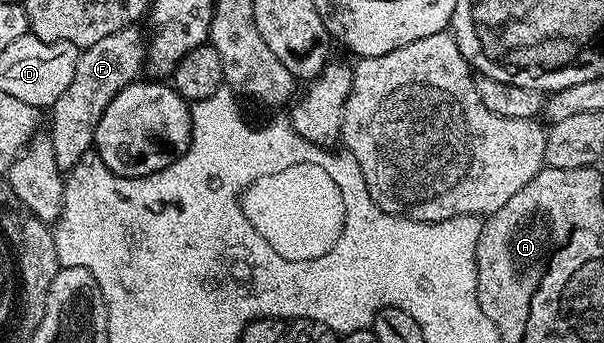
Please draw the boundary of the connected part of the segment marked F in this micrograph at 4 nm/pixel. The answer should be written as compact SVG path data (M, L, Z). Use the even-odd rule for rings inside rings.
M131 26L116 34L108 34L108 38L100 38L100 42L79 51L76 74L72 74L72 82L68 82L68 90L64 90L64 94L60 94L60 98L56 98L54 107L48 112L48 116L50 116L48 135L52 142L52 150L56 150L58 168L63 170L73 168L76 162L80 162L83 156L91 151L96 122L100 122L100 114L104 114L108 102L112 102L112 98L116 98L116 94L120 90L124 90L131 82L139 79L138 70L144 66L147 45L144 43L144 36L141 36L137 32L138 30L137 27Z

